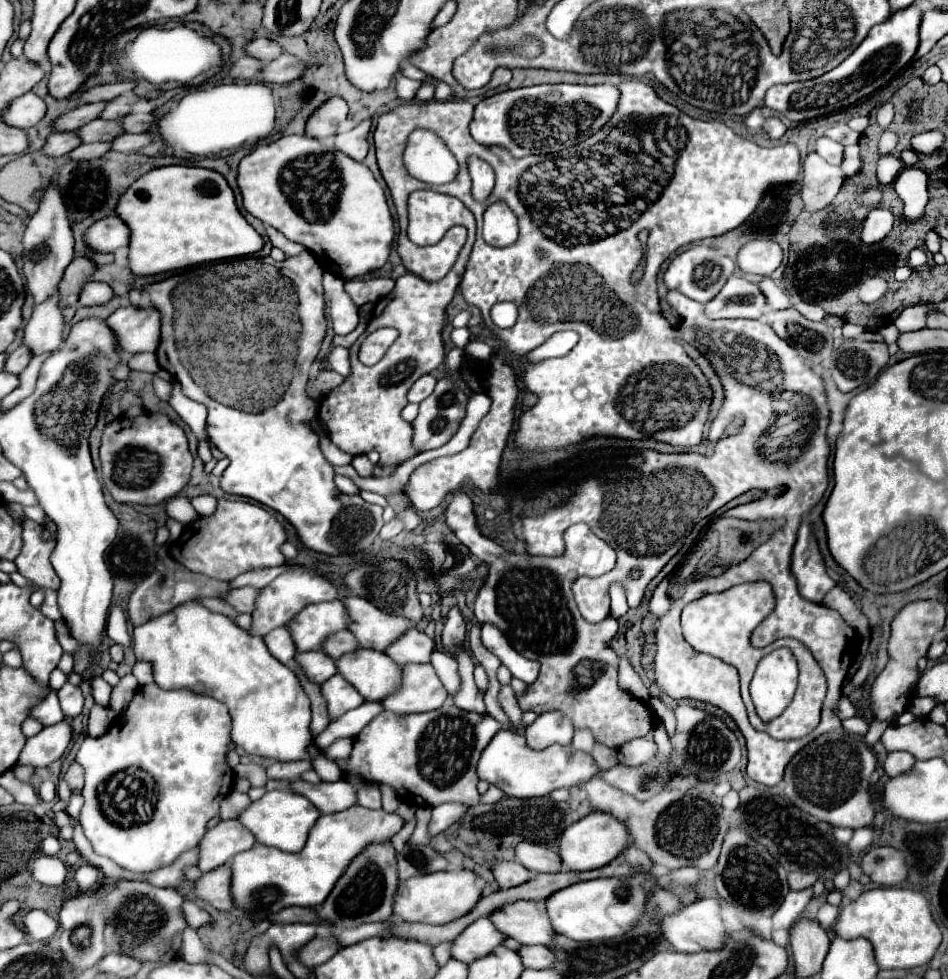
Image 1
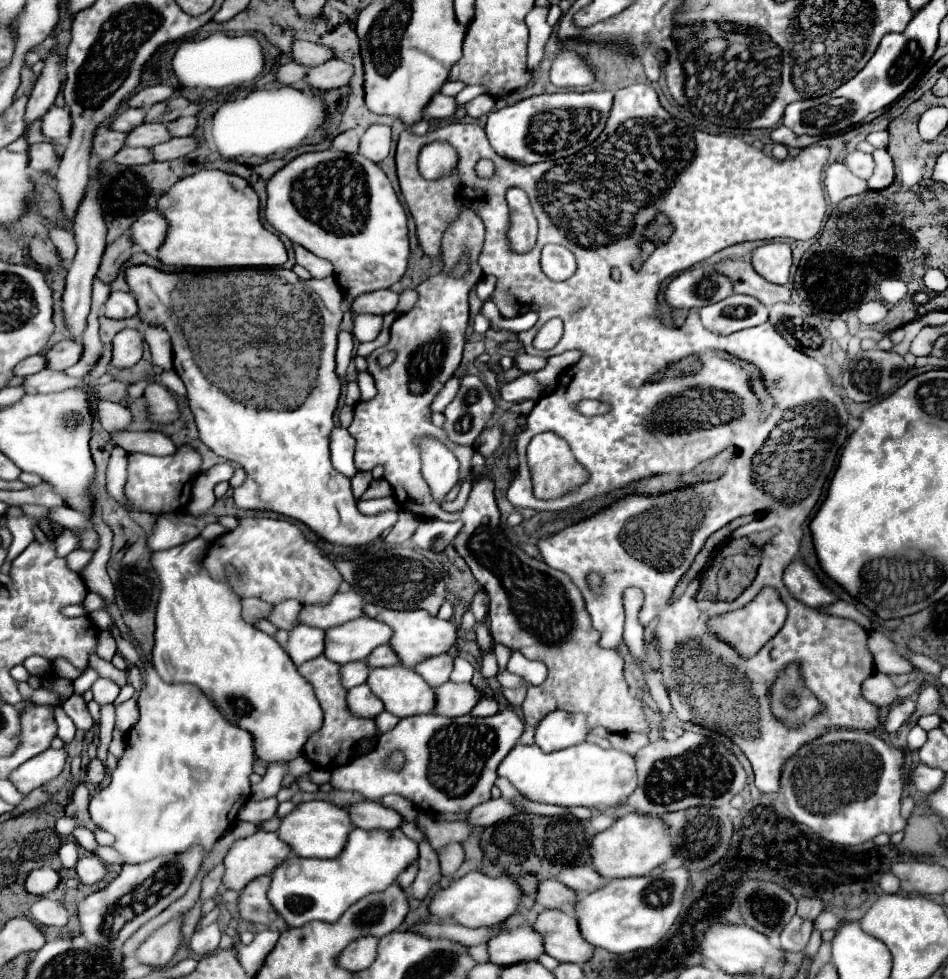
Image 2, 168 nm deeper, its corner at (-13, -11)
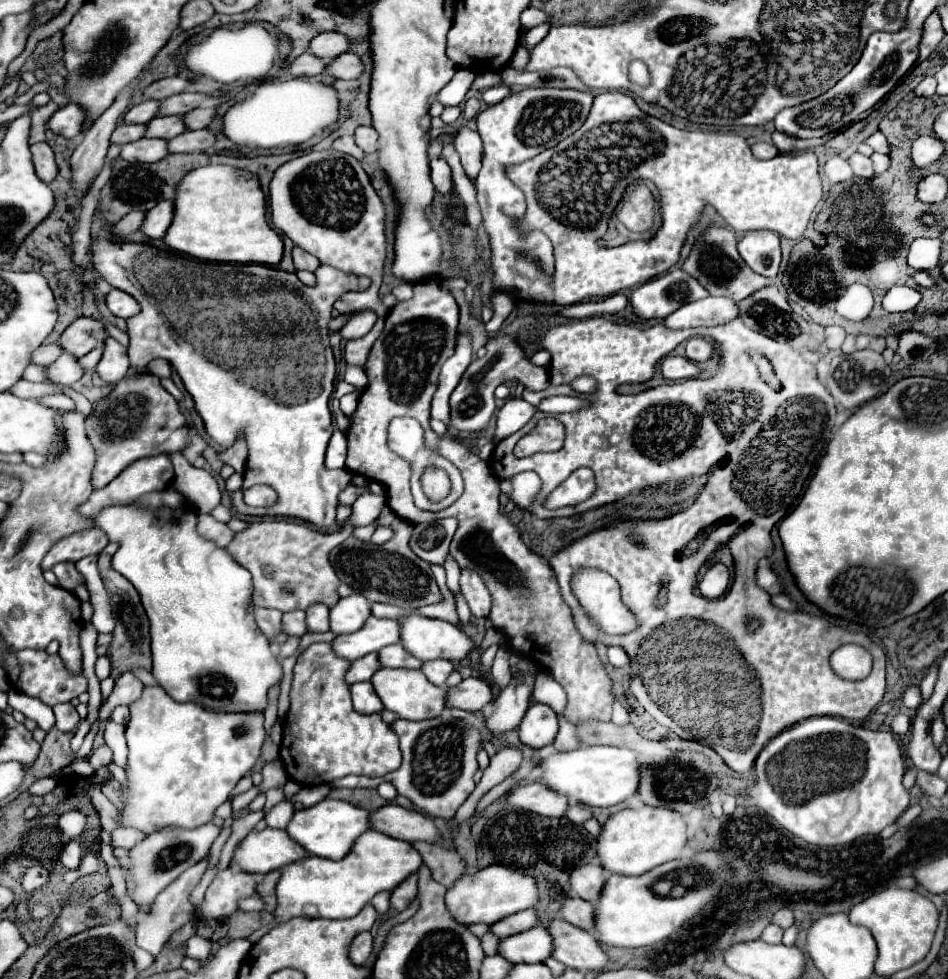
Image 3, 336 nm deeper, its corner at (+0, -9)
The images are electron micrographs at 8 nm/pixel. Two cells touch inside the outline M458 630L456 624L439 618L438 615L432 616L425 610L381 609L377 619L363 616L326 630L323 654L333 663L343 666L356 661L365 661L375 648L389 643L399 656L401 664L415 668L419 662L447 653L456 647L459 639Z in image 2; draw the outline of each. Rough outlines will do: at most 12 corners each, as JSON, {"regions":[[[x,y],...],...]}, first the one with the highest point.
{"regions":[[[381,609],[400,663],[419,662],[458,644],[456,624],[425,610]],[[363,616],[326,630],[323,654],[340,666],[365,661],[392,635]]]}

